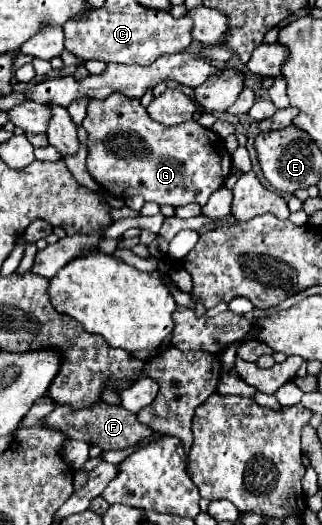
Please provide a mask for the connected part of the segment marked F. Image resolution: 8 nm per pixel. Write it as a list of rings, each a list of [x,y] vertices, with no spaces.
[[[103,401],[89,407],[89,409],[79,409],[79,411],[71,411],[71,407],[57,405],[55,411],[51,411],[47,415],[47,427],[55,427],[55,431],[63,431],[63,435],[67,435],[67,439],[79,439],[79,441],[85,441],[89,445],[97,445],[103,451],[133,447],[141,439],[147,439],[153,433],[147,425],[141,425],[137,421],[135,413],[127,411],[121,405],[119,407],[117,405],[107,405]]]

